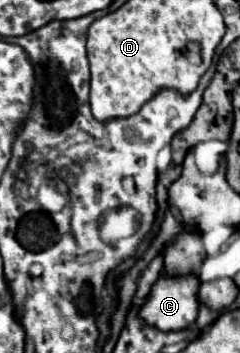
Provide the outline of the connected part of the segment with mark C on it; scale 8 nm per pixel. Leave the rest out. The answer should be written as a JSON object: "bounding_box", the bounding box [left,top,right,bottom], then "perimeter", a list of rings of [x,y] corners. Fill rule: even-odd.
{"bounding_box":[139,272,201,332],"perimeter":[[[161,272],[159,280],[151,286],[151,292],[149,292],[145,304],[139,308],[139,318],[143,318],[143,322],[147,322],[147,326],[155,326],[163,332],[187,328],[197,318],[199,286],[201,286],[201,282],[195,274],[169,276],[167,272]]]}

